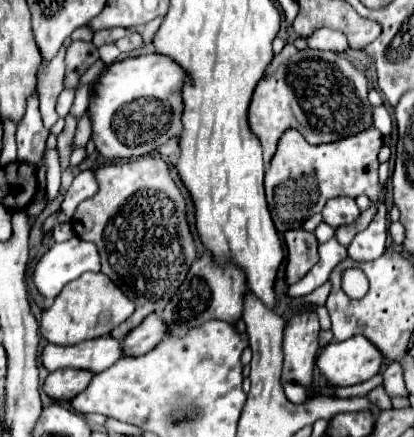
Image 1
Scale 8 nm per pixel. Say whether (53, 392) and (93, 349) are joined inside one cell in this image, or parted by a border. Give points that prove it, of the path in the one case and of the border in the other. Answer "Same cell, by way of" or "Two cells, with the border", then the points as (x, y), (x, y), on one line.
Two cells, with the border (46, 373), (52, 373), (56, 370), (61, 370), (62, 368), (75, 368), (80, 370), (88, 370), (88, 372), (91, 372), (93, 375)

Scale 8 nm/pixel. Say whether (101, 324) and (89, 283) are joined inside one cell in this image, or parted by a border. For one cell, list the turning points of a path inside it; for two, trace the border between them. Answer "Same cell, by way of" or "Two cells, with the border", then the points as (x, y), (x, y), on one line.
Same cell, by way of (106, 302)

